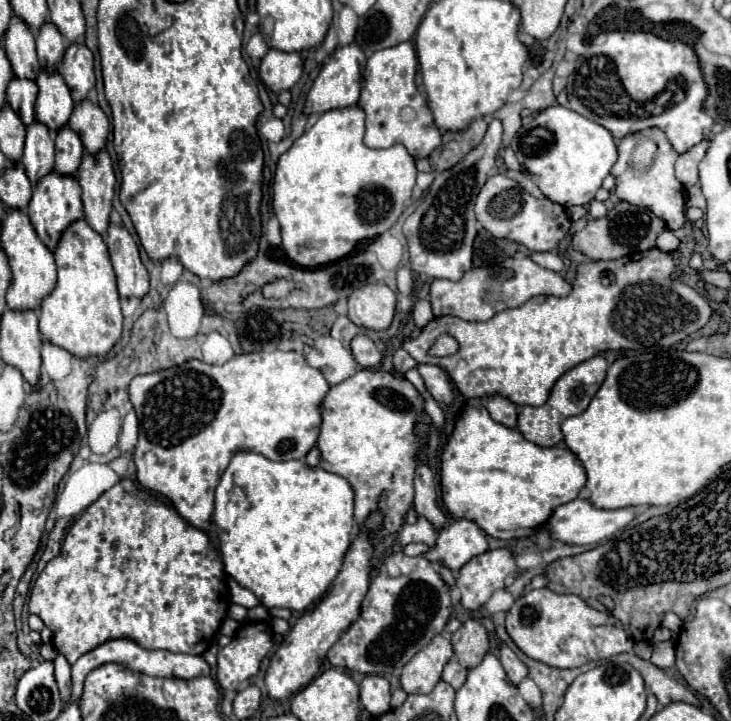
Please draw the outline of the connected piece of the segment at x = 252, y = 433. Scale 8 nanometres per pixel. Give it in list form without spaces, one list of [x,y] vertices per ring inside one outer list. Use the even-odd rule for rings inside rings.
[[[296,351],[234,355],[224,365],[208,365],[194,359],[180,367],[138,375],[130,383],[130,403],[140,423],[138,447],[133,453],[134,463],[138,465],[136,477],[142,487],[172,499],[174,507],[188,523],[208,531],[215,489],[232,455],[242,449],[256,451],[272,461],[304,459],[316,445],[322,423],[320,409],[328,389],[330,385],[322,371],[310,367],[304,355]]]

